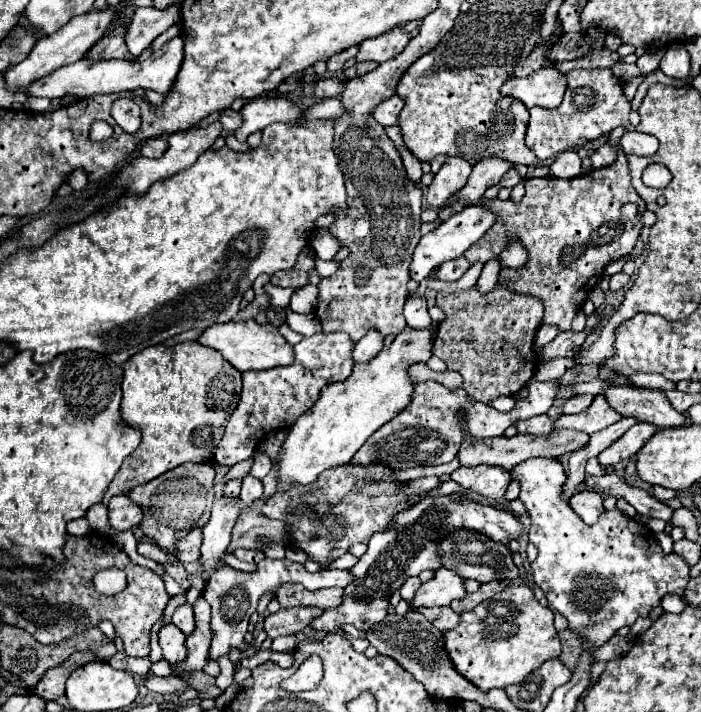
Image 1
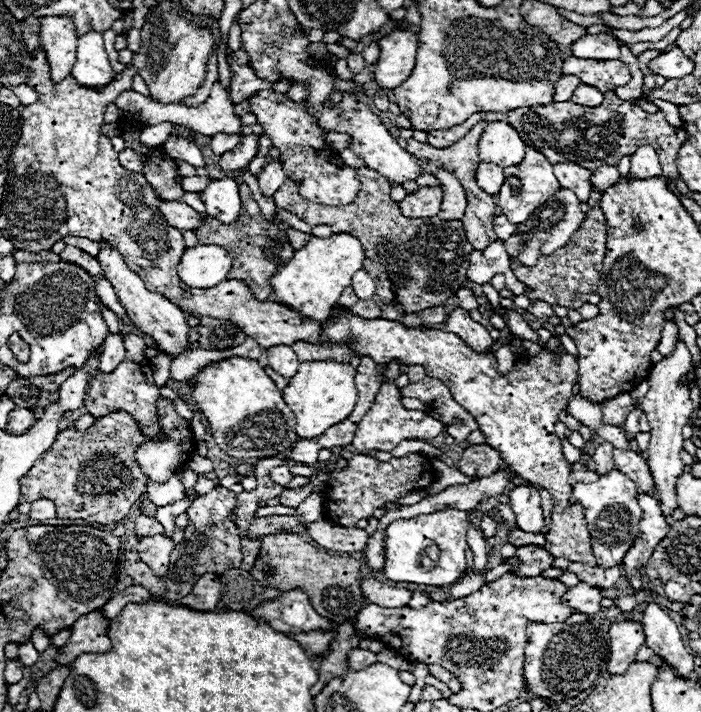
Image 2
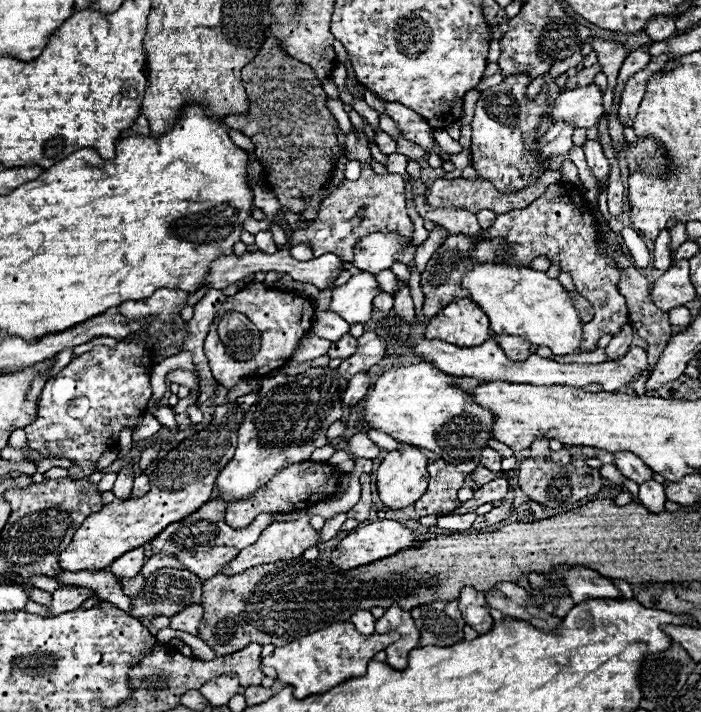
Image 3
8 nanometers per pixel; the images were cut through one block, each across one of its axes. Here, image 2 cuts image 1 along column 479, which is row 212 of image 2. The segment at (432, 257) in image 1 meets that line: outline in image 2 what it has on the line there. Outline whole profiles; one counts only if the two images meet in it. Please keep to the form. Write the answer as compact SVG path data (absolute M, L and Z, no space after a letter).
M232 178L210 182L202 190L202 200L206 204L206 214L222 224L232 224L240 216L242 202L238 194L238 182Z

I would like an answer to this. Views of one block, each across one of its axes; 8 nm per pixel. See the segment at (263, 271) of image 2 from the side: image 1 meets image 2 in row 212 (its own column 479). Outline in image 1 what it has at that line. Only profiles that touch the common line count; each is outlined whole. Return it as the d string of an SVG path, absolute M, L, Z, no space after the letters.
M624 154L614 164L584 172L576 178L562 180L556 176L528 178L524 182L526 194L516 204L512 200L486 200L482 208L496 210L496 224L482 236L480 242L468 248L468 262L488 262L498 258L508 240L520 240L528 250L528 262L522 268L500 268L500 284L516 294L528 294L544 302L542 324L554 324L560 332L570 330L570 322L576 316L574 310L584 304L586 298L578 298L578 292L588 292L604 276L604 268L630 254L642 230L642 222L620 218L620 208L628 202L640 210L646 208L644 200L630 184L628 160Z

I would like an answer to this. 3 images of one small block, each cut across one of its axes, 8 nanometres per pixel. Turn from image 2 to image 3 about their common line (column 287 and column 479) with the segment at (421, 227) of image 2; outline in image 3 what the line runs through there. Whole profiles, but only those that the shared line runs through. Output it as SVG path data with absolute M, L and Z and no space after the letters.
M546 170L544 174L538 176L536 184L530 184L530 186L524 186L522 190L516 190L512 194L502 194L494 188L492 182L488 180L480 180L480 182L464 182L464 178L454 178L454 180L446 180L446 178L438 178L434 180L434 184L428 188L428 204L432 208L466 208L466 210L472 210L472 212L478 212L482 208L488 208L488 210L494 210L496 214L502 214L502 212L510 212L510 210L518 210L518 208L524 208L528 206L530 202L534 202L540 194L544 194L544 190L552 184L552 182L560 182L560 172L558 170Z

